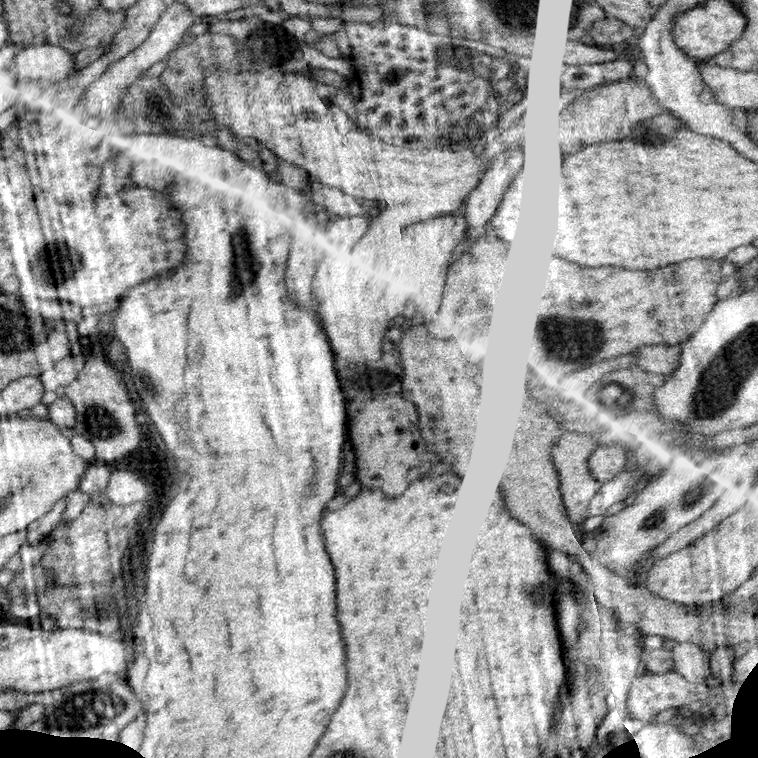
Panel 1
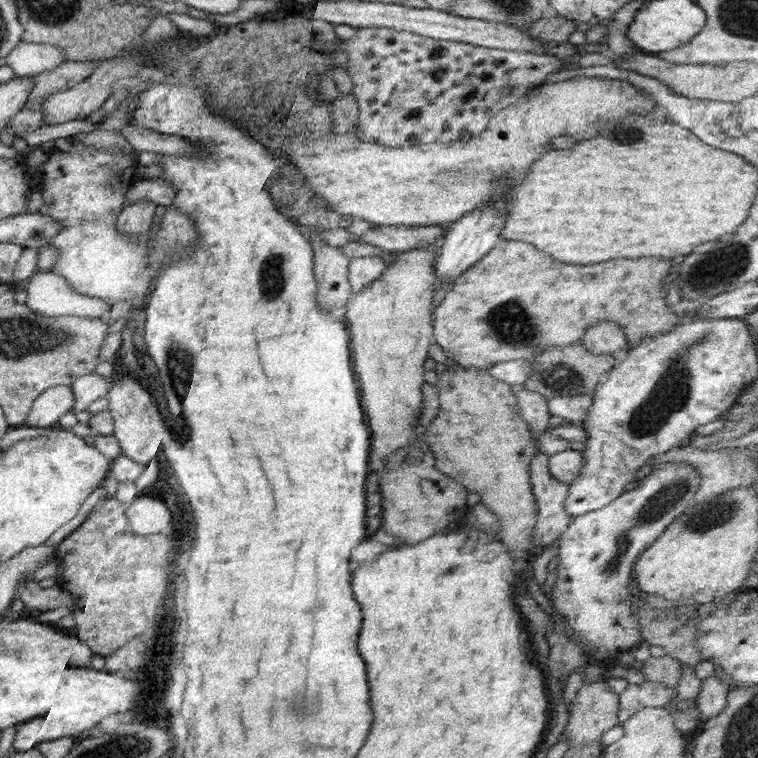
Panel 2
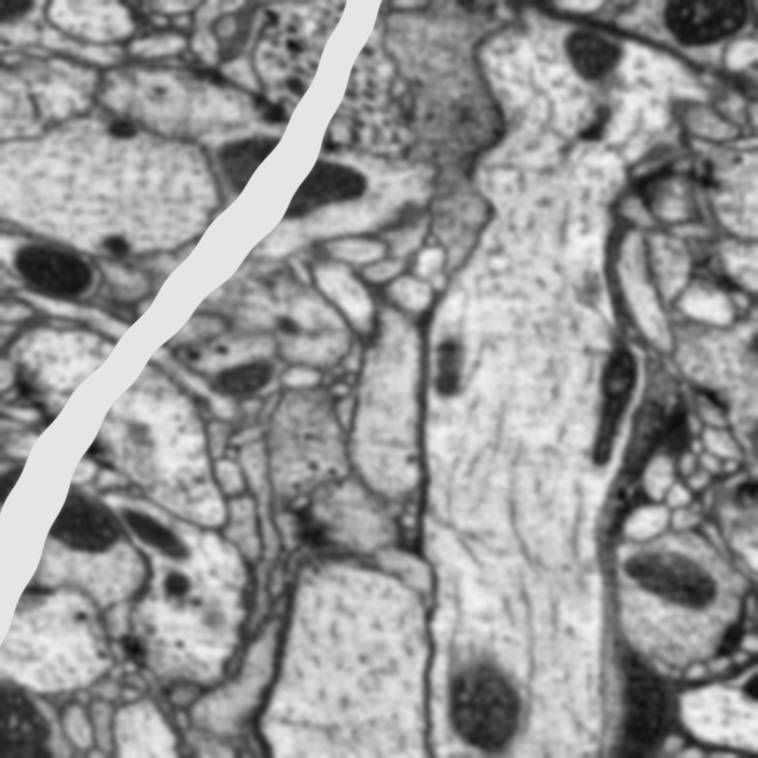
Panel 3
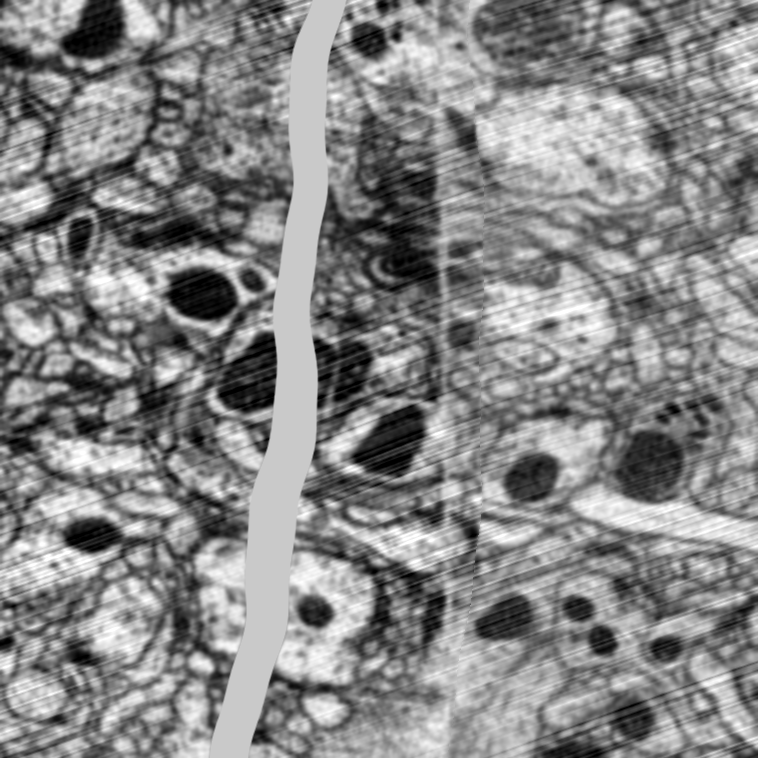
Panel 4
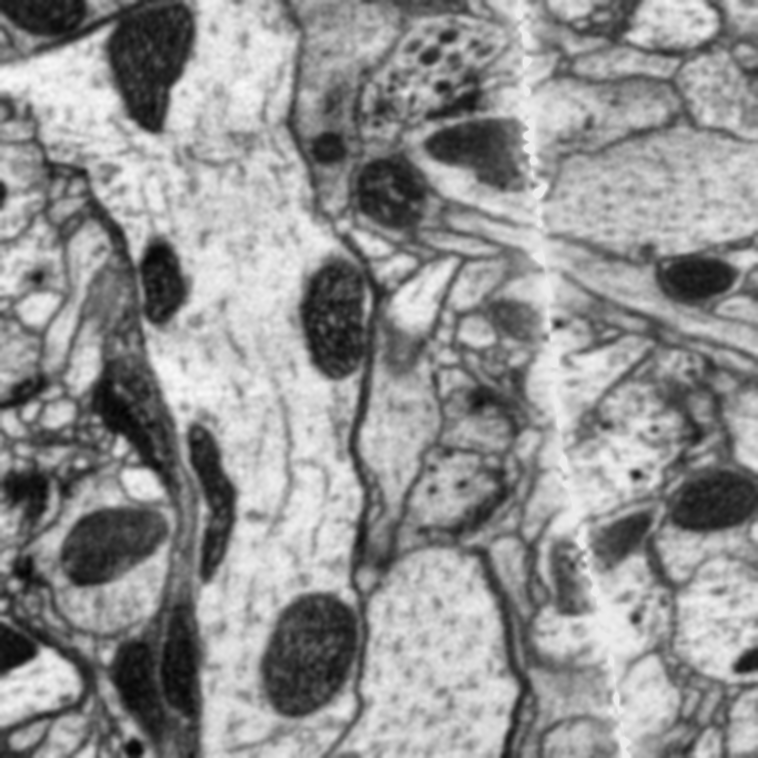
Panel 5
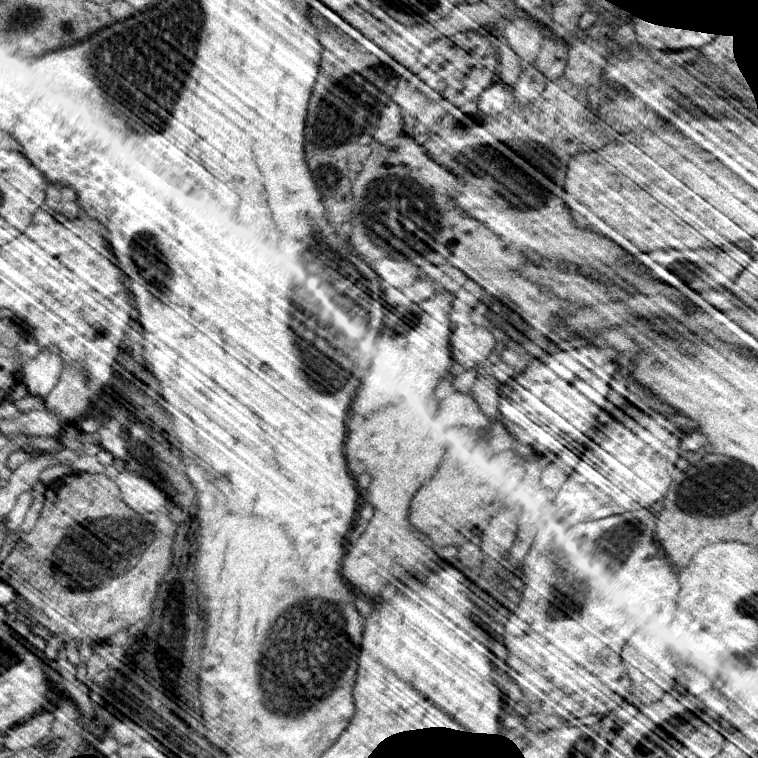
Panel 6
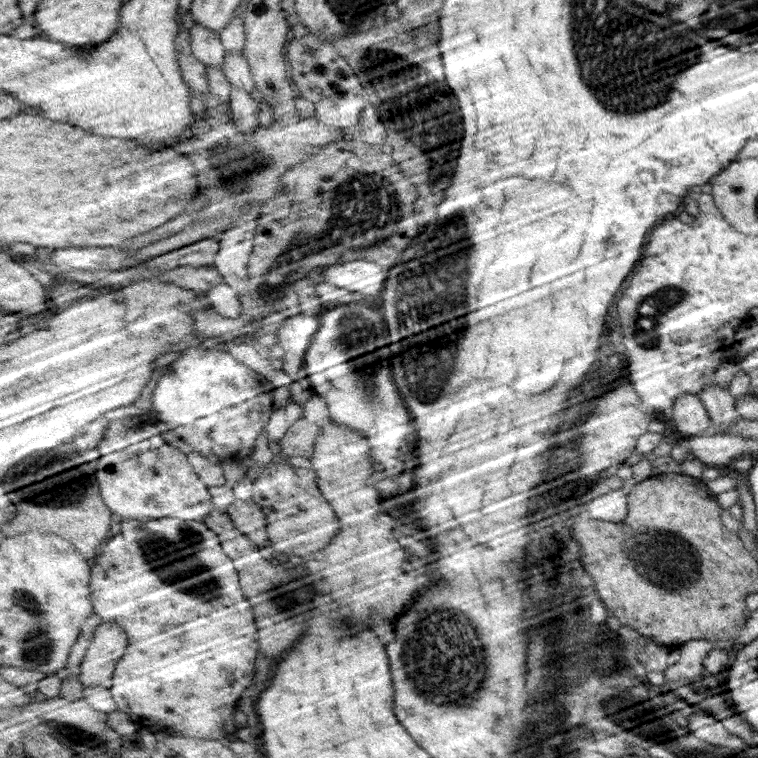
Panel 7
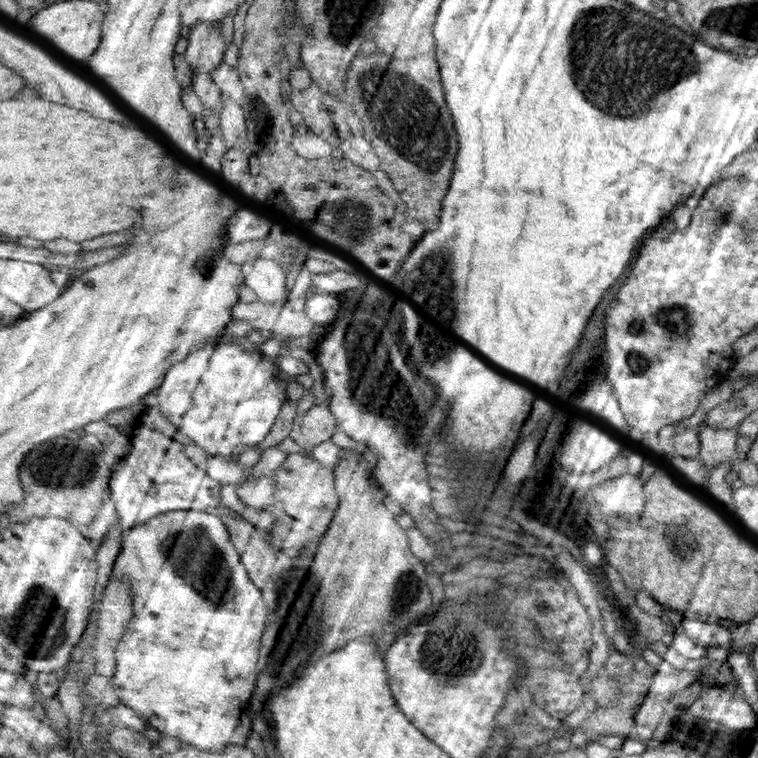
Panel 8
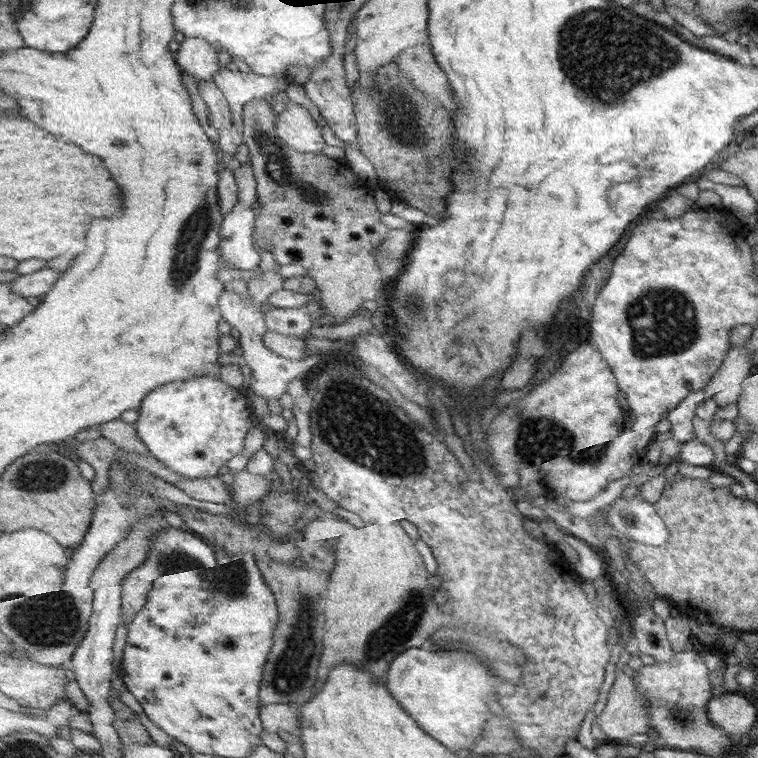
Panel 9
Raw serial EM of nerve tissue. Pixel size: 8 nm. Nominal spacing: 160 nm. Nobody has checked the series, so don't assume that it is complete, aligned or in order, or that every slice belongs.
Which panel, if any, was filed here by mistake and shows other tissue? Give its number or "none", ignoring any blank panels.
4

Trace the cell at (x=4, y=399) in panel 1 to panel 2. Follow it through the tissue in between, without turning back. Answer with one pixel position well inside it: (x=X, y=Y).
(x=57, y=402)

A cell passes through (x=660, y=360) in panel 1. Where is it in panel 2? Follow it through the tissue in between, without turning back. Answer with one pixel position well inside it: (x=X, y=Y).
(x=604, y=338)

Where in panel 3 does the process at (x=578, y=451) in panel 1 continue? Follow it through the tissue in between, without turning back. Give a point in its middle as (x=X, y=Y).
(x=244, y=530)

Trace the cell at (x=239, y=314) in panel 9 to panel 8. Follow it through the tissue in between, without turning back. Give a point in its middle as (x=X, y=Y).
(x=266, y=277)

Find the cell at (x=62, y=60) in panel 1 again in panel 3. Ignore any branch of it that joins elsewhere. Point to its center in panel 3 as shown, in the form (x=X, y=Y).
(x=738, y=57)

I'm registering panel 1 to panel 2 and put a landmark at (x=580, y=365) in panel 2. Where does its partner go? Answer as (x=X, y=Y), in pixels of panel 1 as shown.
(x=622, y=373)

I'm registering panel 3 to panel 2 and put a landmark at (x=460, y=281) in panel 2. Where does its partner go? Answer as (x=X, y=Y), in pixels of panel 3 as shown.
(x=330, y=293)

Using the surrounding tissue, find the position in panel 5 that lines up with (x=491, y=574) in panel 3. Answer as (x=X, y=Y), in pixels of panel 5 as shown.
(x=297, y=539)

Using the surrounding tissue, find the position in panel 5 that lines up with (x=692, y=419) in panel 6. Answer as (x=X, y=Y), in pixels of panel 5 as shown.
(x=688, y=425)

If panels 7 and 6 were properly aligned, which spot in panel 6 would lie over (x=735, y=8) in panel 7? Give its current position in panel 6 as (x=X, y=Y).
(x=28, y=13)

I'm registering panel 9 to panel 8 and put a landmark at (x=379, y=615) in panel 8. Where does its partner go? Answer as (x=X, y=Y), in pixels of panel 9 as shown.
(x=391, y=619)

